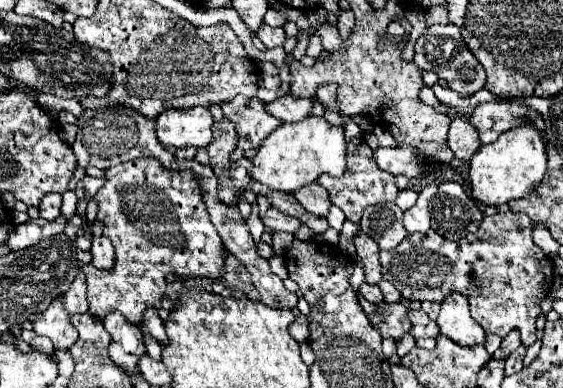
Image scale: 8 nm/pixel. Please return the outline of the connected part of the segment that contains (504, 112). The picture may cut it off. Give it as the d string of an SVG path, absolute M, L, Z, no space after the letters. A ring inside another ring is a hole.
M494 100L494 102L480 104L474 108L470 118L472 118L470 124L478 130L482 144L490 144L502 132L522 124L532 124L542 136L546 136L542 114L516 100Z

